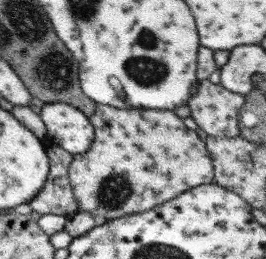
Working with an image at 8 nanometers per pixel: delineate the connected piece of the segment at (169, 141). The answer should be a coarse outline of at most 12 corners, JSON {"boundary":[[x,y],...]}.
{"boundary":[[97,104],[68,175],[98,226],[215,181],[173,111]]}

